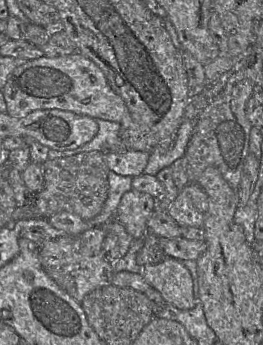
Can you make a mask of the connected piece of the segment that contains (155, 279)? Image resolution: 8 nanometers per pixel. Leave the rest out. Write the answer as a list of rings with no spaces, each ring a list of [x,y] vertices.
[[[166,257],[158,264],[145,265],[141,275],[160,293],[166,304],[181,310],[192,309],[196,305],[190,271],[180,260]]]

